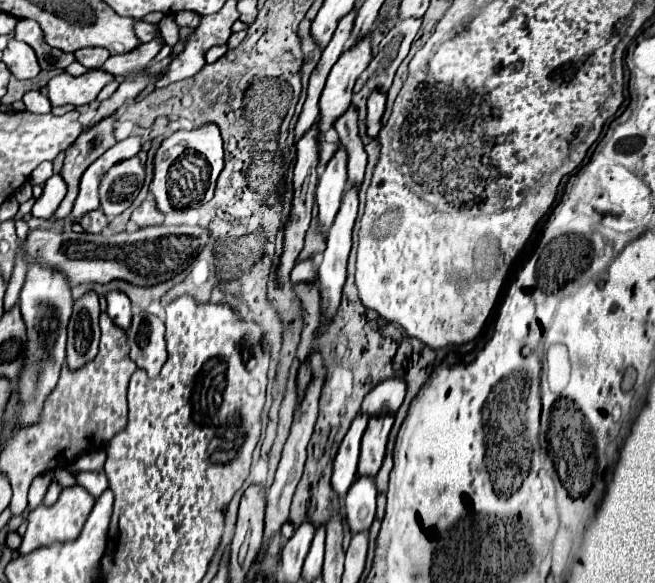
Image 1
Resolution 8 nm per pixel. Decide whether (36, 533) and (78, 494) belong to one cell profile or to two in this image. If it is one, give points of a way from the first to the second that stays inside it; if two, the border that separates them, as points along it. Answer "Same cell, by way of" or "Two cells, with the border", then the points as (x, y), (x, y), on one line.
Same cell, by way of (69, 503)

